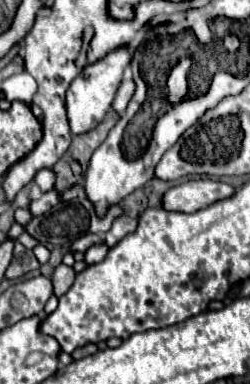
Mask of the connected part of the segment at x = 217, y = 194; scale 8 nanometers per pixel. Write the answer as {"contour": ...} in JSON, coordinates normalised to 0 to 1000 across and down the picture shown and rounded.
{"contour":[[[760,469],[680,490],[656,505],[656,542],[704,552],[792,552],[872,521],[920,516],[936,505],[936,484],[880,469]]]}

